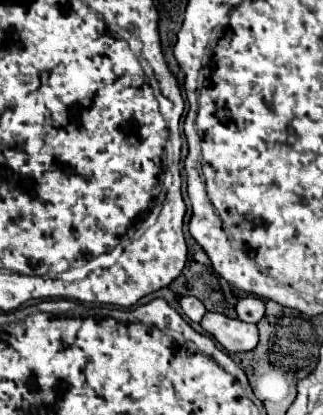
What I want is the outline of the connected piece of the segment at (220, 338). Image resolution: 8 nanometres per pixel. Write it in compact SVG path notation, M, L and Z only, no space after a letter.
M207 312L201 320L201 326L227 352L249 352L259 342L255 324L245 324L241 320L233 320L217 312Z

